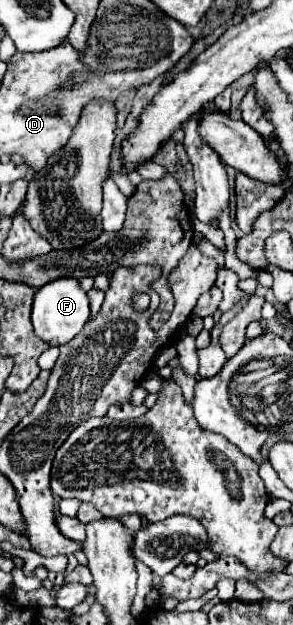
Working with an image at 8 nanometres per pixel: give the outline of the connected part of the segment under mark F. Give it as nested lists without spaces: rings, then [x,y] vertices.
[[[59,278],[55,282],[49,282],[47,286],[39,288],[39,292],[35,292],[31,320],[33,320],[33,330],[41,340],[49,342],[51,346],[61,346],[67,340],[73,340],[87,324],[89,320],[87,294],[79,288],[79,282],[75,278]]]

